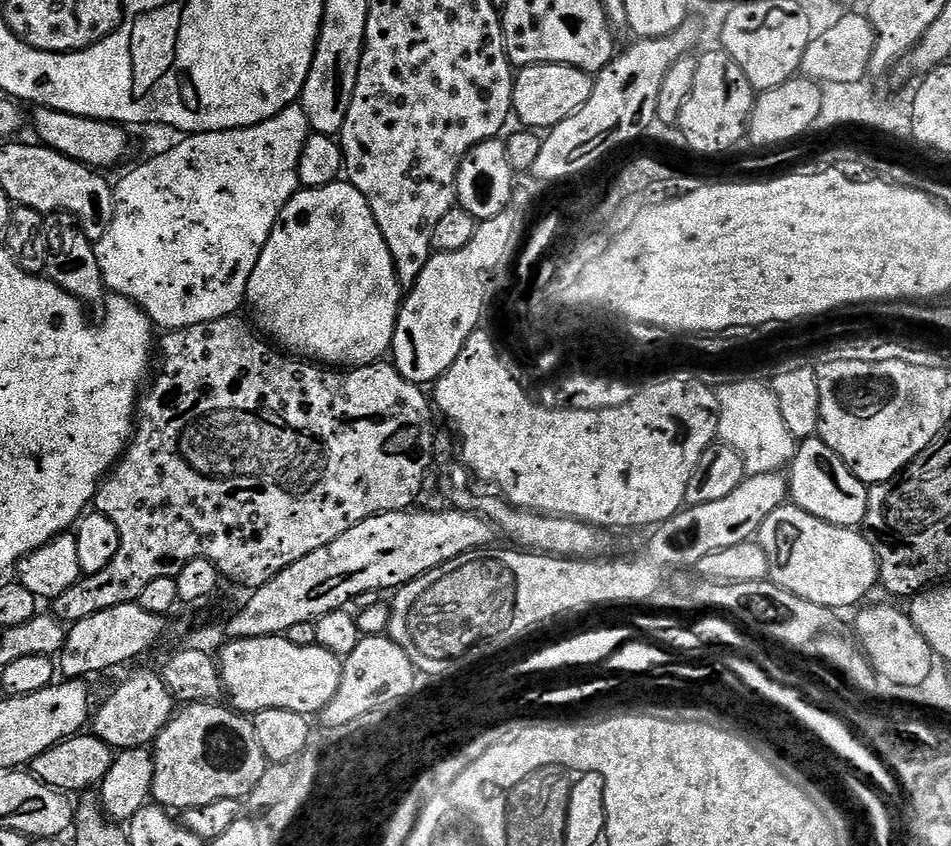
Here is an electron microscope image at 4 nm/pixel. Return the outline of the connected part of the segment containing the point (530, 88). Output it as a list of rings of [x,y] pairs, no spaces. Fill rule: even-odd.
[[[531,64],[529,68],[521,68],[519,71],[515,73],[516,80],[513,79],[511,81],[512,85],[512,94],[510,97],[510,108],[511,111],[516,111],[516,116],[521,120],[523,127],[528,130],[541,130],[540,128],[544,128],[543,130],[552,129],[558,122],[562,122],[566,118],[570,118],[572,115],[577,112],[582,105],[588,100],[590,94],[592,93],[592,82],[593,77],[589,75],[587,72],[583,72],[581,68],[575,68],[574,66],[566,66],[565,64]]]

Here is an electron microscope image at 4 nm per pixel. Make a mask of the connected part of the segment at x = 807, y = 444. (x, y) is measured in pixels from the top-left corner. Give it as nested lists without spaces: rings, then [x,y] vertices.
[[[819,438],[804,439],[799,441],[796,456],[790,465],[787,483],[790,489],[791,503],[797,508],[814,514],[814,518],[822,518],[834,526],[859,529],[866,518],[868,509],[869,485],[864,484],[834,454],[834,450],[825,448],[824,441]]]

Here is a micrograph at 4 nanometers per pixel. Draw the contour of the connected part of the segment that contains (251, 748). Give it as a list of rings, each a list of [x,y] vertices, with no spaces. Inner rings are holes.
[[[220,702],[190,704],[181,707],[176,715],[160,732],[151,749],[154,764],[154,782],[151,799],[168,810],[183,810],[194,806],[210,806],[222,798],[243,801],[262,782],[262,774],[268,768],[267,758],[258,746],[254,726],[247,715],[241,714]]]

